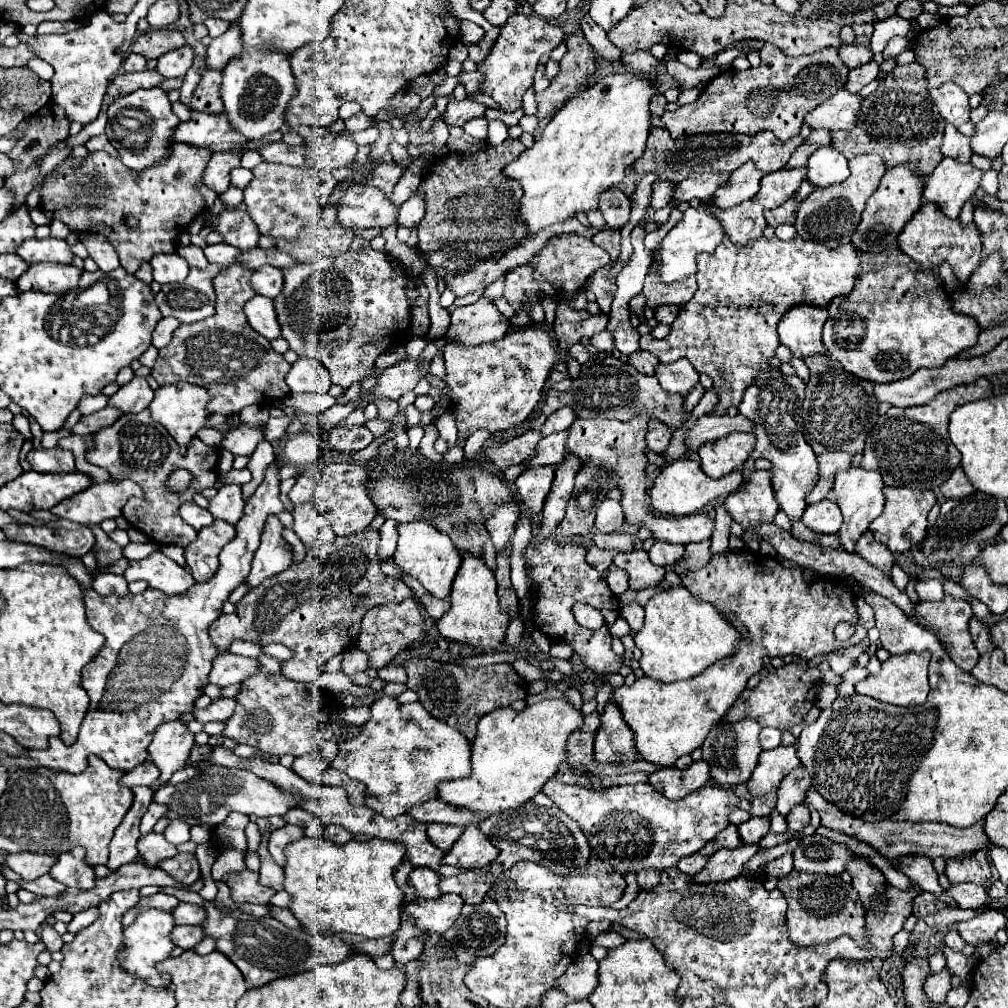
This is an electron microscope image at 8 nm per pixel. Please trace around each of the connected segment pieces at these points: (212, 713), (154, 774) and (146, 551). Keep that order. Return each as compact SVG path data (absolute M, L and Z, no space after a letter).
M218 697L206 709L194 709L194 715L202 723L208 723L208 721L228 721L230 715L234 713L234 705L236 705L234 697Z
M146 761L138 765L134 771L126 773L120 783L126 787L136 787L136 785L154 785L154 781L158 781L158 767L152 761Z
M130 543L130 545L126 545L124 547L124 557L128 557L128 559L144 559L144 557L148 557L150 553L154 553L154 551L158 551L160 547L158 545L154 545L154 543L144 543L144 545L136 545L136 543Z

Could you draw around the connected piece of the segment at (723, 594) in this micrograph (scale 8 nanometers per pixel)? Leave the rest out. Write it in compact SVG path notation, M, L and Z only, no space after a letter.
M726 551L722 555L712 555L708 565L702 569L686 571L680 573L682 585L692 593L694 599L706 601L714 605L726 619L736 617L748 631L748 639L740 639L736 653L732 657L726 657L722 661L716 661L710 665L706 671L696 675L694 679L688 681L678 681L678 683L662 683L652 677L640 677L634 681L634 685L622 685L614 689L612 701L618 701L618 707L624 715L624 721L630 725L630 729L636 733L636 749L644 761L656 763L660 767L670 767L674 761L682 755L690 755L696 747L702 745L706 739L706 733L722 721L726 711L732 707L732 703L738 699L738 695L746 689L746 683L752 675L756 675L762 669L762 659L764 657L786 657L786 655L796 655L802 659L812 659L814 655L830 653L844 643L840 643L834 637L834 629L838 623L846 621L854 627L854 635L846 641L846 647L852 647L860 643L866 637L866 629L860 627L858 623L858 607L854 593L850 591L848 583L840 577L822 577L822 575L806 575L802 567L784 567L778 559L760 555L760 553L750 553L750 561L736 551Z

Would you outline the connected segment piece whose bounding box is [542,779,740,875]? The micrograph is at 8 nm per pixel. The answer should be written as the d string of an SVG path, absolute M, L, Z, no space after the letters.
M550 779L542 793L580 825L598 859L610 863L620 875L640 873L650 867L658 871L676 867L682 857L698 853L728 827L728 815L738 809L740 801L732 789L712 785L706 785L680 801L666 799L662 793L654 791L650 783L590 791L580 785L564 785Z

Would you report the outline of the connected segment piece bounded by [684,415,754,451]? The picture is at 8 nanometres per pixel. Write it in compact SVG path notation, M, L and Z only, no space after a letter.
M704 415L696 421L696 425L692 429L688 429L688 433L684 435L684 445L686 451L698 451L704 443L712 443L718 441L720 437L726 437L728 433L734 431L752 431L752 421L748 421L742 415L730 417L730 415Z

